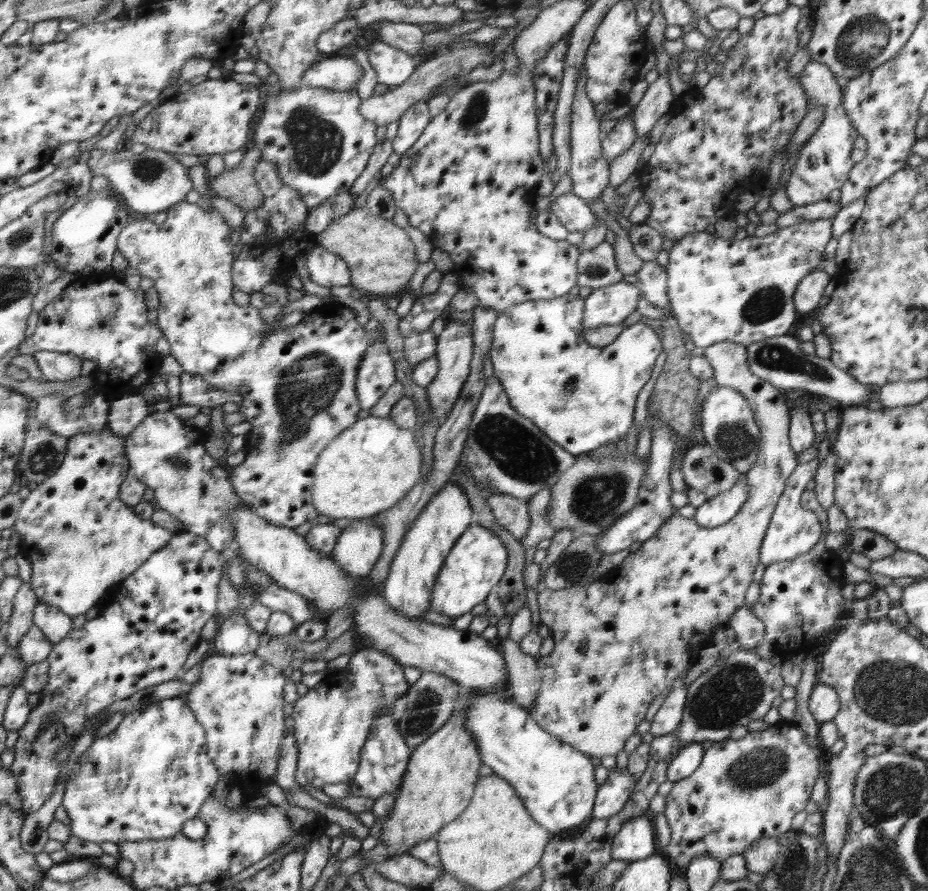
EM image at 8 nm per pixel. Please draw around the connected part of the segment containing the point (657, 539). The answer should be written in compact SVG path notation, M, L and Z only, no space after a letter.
M720 341L714 345L707 346L703 355L710 362L713 368L713 377L718 383L717 386L728 386L738 390L740 394L746 396L747 401L751 404L752 410L755 411L755 417L758 419L759 426L762 428L762 444L760 445L759 460L755 463L755 467L745 474L748 486L748 498L743 510L735 514L726 525L710 528L699 526L692 518L683 518L678 510L671 514L671 518L667 520L660 530L658 530L648 541L634 552L630 552L622 563L611 569L610 575L603 577L600 580L594 580L590 584L572 585L571 588L564 588L563 590L549 590L543 588L538 593L538 608L540 613L541 624L546 624L551 630L551 637L554 640L554 648L547 656L539 656L537 665L540 669L541 683L538 696L532 702L530 708L531 717L544 730L547 730L550 735L555 735L558 739L562 739L564 743L570 743L576 750L583 751L584 754L592 754L593 757L601 758L602 756L616 756L620 750L626 745L627 739L631 738L636 731L636 726L644 720L648 706L652 704L652 700L656 696L660 696L664 690L668 690L668 686L678 680L682 674L688 672L688 668L694 664L700 648L702 640L706 640L714 628L718 628L720 624L729 622L732 616L738 612L745 605L745 595L748 586L753 581L752 574L756 570L759 563L759 548L764 541L767 527L770 525L773 512L776 509L780 496L784 493L785 483L787 478L796 469L798 463L798 456L794 453L789 443L789 422L790 422L790 408L787 406L784 391L780 390L772 384L762 380L756 374L750 372L747 360L747 347L740 343L732 341Z

